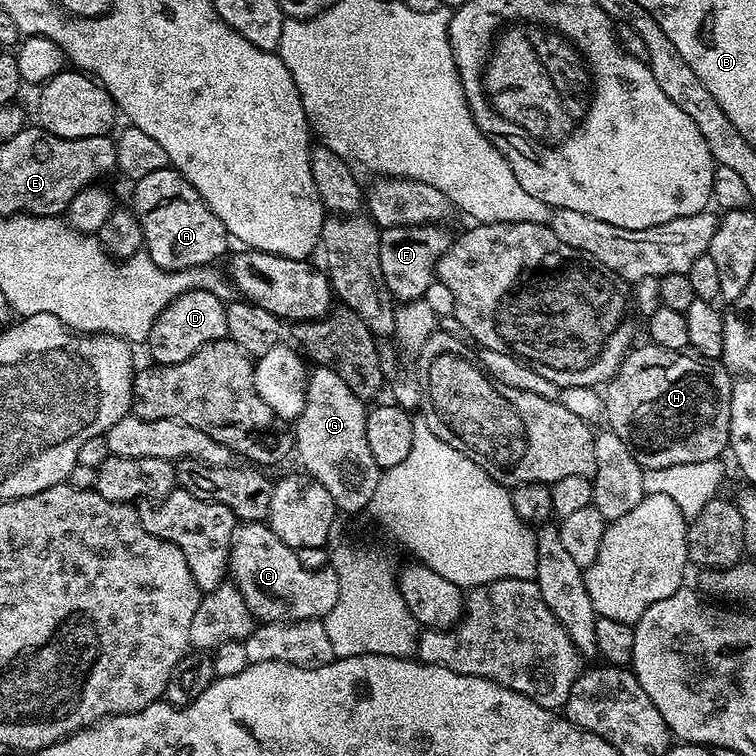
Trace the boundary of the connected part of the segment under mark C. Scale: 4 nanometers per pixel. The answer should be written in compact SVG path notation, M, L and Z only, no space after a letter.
M237 523L228 554L228 576L242 594L258 622L278 624L289 620L319 620L338 602L338 574L332 567L310 570L298 562L296 549L286 546L267 523Z

